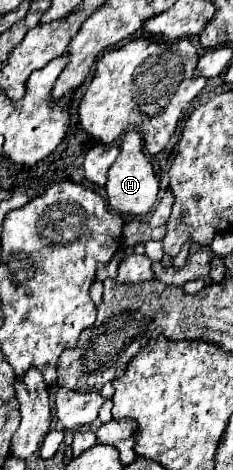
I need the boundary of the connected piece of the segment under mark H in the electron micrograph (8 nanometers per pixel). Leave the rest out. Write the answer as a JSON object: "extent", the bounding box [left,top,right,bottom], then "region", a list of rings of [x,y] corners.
{"extent":[105,129,159,215],"region":[[[129,129],[125,133],[125,139],[121,141],[121,153],[119,153],[117,161],[113,163],[113,167],[109,169],[109,181],[107,181],[105,189],[107,189],[109,205],[119,213],[145,215],[153,209],[157,195],[159,195],[159,179],[155,175],[149,153],[145,151],[145,143],[135,129]]]}

